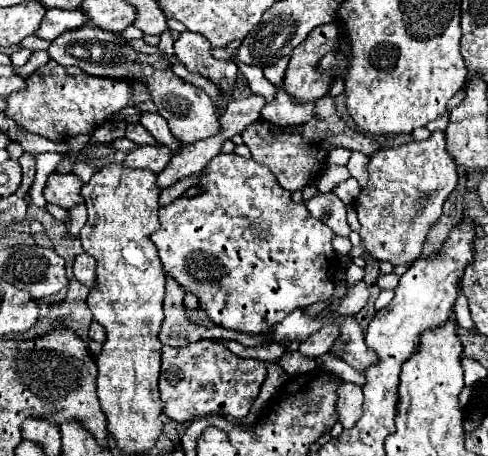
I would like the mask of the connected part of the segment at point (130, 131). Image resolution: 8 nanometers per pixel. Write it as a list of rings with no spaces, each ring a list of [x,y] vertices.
[[[139,122],[137,124],[127,124],[127,132],[125,132],[125,136],[129,138],[129,140],[133,140],[135,144],[147,144],[147,142],[157,142]]]

